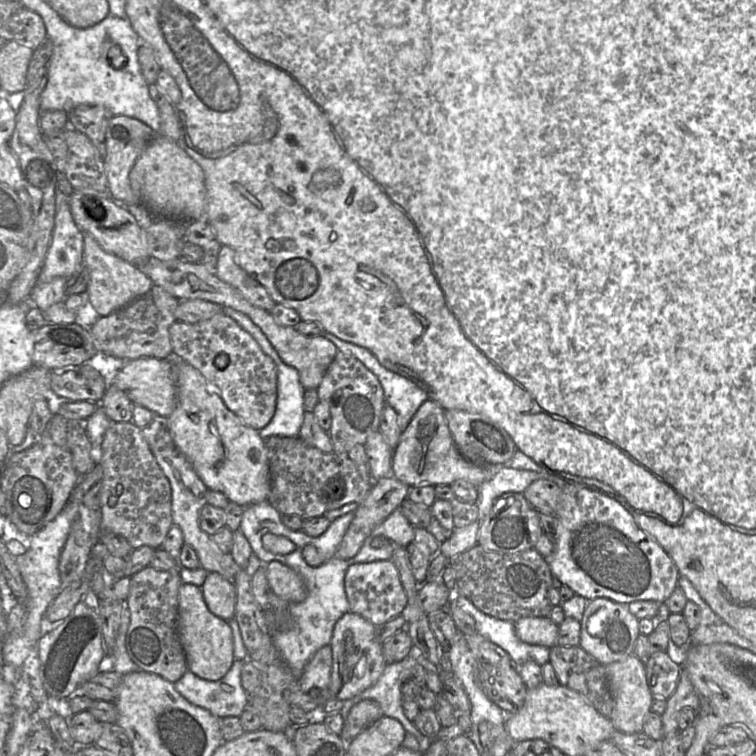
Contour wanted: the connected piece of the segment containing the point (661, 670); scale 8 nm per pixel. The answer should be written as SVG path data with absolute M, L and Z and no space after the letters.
M668 651L651 654L644 664L651 693L667 699L677 687L680 665L671 658Z

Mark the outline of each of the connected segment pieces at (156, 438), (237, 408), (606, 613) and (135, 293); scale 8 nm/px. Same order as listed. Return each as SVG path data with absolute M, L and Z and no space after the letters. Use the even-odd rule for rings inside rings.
M133 404L131 422L139 429L159 468L170 483L172 522L182 531L184 544L193 547L199 558L200 567L208 572L217 572L233 581L239 568L233 562L231 555L222 553L211 536L199 526L199 511L207 503L208 488L195 472L189 459L176 447L170 434L167 418L140 405Z
M221 312L194 324L176 321L169 332L172 357L197 369L246 426L260 431L270 423L277 404L277 367L247 331Z
M595 598L588 601L583 613L579 645L598 662L606 665L625 660L633 654L639 633L639 619L629 611L627 604L608 598Z
M83 233L83 255L84 266L89 273L85 294L92 309L99 316L107 316L125 307L145 295L154 285L139 267L106 252L88 233Z

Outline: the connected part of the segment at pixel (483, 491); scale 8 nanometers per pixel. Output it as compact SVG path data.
M503 467L489 480L478 486L479 520L490 513L495 501L504 493L523 493L533 481L539 479L550 480L560 488L562 488L564 484L572 482L560 476L551 474L548 471L534 472L530 470Z

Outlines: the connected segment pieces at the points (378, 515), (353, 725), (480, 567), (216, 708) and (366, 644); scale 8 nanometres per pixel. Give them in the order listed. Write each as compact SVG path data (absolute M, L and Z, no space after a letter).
M392 475L374 481L367 497L354 512L334 557L341 560L354 557L371 532L407 499L410 488Z
M371 699L360 701L350 709L340 737L345 742L351 742L359 733L383 716L383 711L376 701Z
M476 544L448 559L449 567L454 571L459 594L469 599L483 613L512 622L522 617L549 617L552 605L549 601L548 590L552 587L553 575L547 559L534 548L517 553L502 553L487 550L480 544Z
M236 619L228 621L233 634L233 648L235 661L228 673L218 681L209 681L196 676L189 669L185 674L174 683L175 689L191 704L208 710L218 718L239 717L245 709L248 708L249 695L244 690L241 682L241 672L245 660L247 659L247 650L242 640L240 628Z
M351 611L345 613L335 624L330 646L332 649L332 671L330 677L330 685L328 690L322 690L320 699L313 699L308 693L302 690L297 690L290 695L291 706L297 706L305 712L324 706L324 704L331 698L336 698L342 701L348 700L360 694L365 689L372 686L382 675L387 663L383 656L382 644L376 640L375 625L362 616Z

